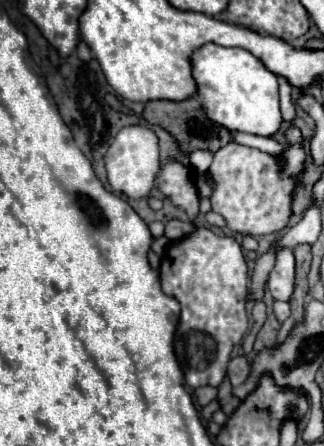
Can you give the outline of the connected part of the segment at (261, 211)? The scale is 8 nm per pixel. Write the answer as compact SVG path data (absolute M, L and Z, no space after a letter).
M290 126L286 130L286 144L284 144L284 152L280 152L280 156L272 156L266 152L260 152L256 148L248 148L248 146L240 146L236 142L226 144L224 148L220 148L214 156L214 162L210 166L210 176L214 180L214 190L210 196L212 202L212 210L218 212L224 220L226 226L232 232L240 232L240 234L272 234L272 232L280 232L282 228L288 226L290 216L292 216L292 194L298 186L298 174L304 170L304 160L306 160L306 150L304 150L304 138L300 128Z

